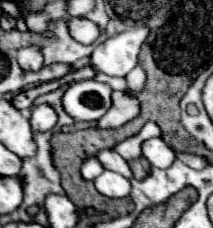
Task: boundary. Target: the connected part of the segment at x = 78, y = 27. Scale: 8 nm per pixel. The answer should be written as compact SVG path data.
M71 17L71 19L69 19L69 31L71 31L73 39L77 39L77 41L83 43L83 45L95 43L95 41L99 39L99 35L101 35L99 27L97 27L93 21L83 19L83 17L81 17L81 19Z

